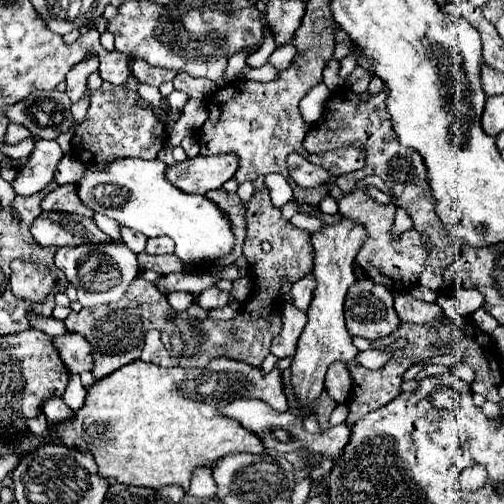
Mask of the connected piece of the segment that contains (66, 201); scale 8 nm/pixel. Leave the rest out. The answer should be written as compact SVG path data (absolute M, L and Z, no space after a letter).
M64 184L52 190L44 200L42 200L42 210L58 210L58 212L70 212L70 214L80 214L94 218L94 210L88 210L78 194L76 194L76 184Z

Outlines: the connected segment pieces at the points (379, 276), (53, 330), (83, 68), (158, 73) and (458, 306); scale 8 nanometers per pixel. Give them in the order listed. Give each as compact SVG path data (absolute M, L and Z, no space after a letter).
M368 176L364 180L360 180L354 188L352 194L344 194L344 198L338 202L338 208L344 216L352 218L356 224L364 226L366 228L366 242L364 246L360 248L358 256L356 256L356 264L360 264L366 272L366 276L376 282L376 284L382 284L386 286L390 292L406 292L410 286L416 284L418 280L418 274L424 270L426 266L426 258L428 258L428 248L424 248L424 242L422 242L422 234L416 234L416 230L408 230L402 234L402 238L392 238L390 236L390 226L392 226L392 220L394 220L394 210L392 206L394 204L378 204L374 198L370 198L366 194L366 188L368 186L376 186L380 188L382 192L390 192L388 186L382 182L382 178L378 176Z
M32 314L32 326L30 328L38 328L50 336L60 336L60 334L66 334L66 328L64 328L64 322L56 320L54 316L50 318L40 318L38 314Z
M90 58L86 62L80 62L68 72L66 94L72 100L72 104L76 104L80 98L84 98L88 94L88 74L92 70L98 70L98 58Z
M136 58L136 60L132 60L132 74L144 84L160 86L162 82L172 80L176 70L164 70L158 66L148 66L148 62L144 62L142 58Z
M458 290L454 294L438 296L438 306L446 312L450 318L462 318L472 314L474 310L484 306L484 296L478 290Z

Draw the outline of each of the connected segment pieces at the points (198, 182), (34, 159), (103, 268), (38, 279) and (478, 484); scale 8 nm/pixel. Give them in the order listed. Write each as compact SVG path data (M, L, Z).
M236 154L196 156L178 162L166 170L166 178L188 194L206 194L208 190L222 188L238 170Z
M36 140L36 148L32 150L26 166L18 172L12 188L20 196L30 196L40 192L52 178L58 168L64 152L56 144L56 140Z
M124 242L80 244L76 248L64 246L58 248L54 256L54 264L78 288L78 302L82 306L100 306L100 304L110 304L120 300L140 270L136 254Z
M14 260L12 262L12 276L10 276L10 290L18 298L28 298L40 302L56 284L54 274L40 264Z
M470 466L470 468L464 468L460 472L460 490L466 490L466 492L476 492L480 488L484 488L488 482L488 474L484 470L484 466Z

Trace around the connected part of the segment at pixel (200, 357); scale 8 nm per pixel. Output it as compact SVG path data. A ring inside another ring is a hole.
M268 188L256 190L246 206L248 206L248 226L244 240L244 256L248 258L254 280L252 300L246 306L242 306L240 316L234 320L213 320L209 317L195 320L192 324L192 334L198 342L198 348L194 356L170 356L160 340L162 332L150 330L142 352L144 362L154 362L158 366L204 366L208 360L216 356L228 356L234 360L248 362L252 366L260 366L262 360L270 354L270 342L274 336L280 334L282 328L280 294L278 294L280 278L286 276L290 278L290 282L296 282L304 274L308 274L312 270L314 250L310 244L310 232L296 228L290 220L282 218L282 210L272 204ZM262 242L268 242L272 246L270 252L256 252Z

